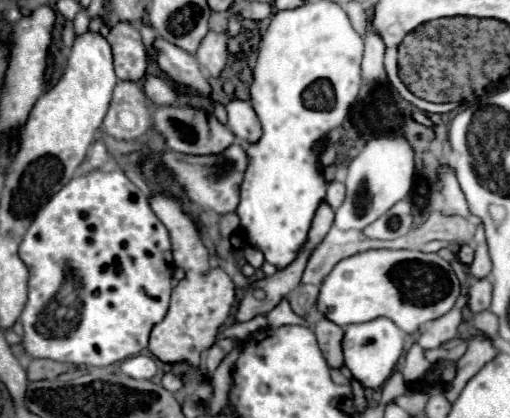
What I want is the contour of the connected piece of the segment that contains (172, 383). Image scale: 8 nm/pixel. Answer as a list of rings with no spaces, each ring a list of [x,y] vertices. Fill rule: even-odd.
[[[166,372],[164,378],[162,378],[162,386],[166,390],[170,390],[170,392],[176,392],[176,390],[182,388],[182,378],[176,376],[176,374],[172,374],[172,372]]]

